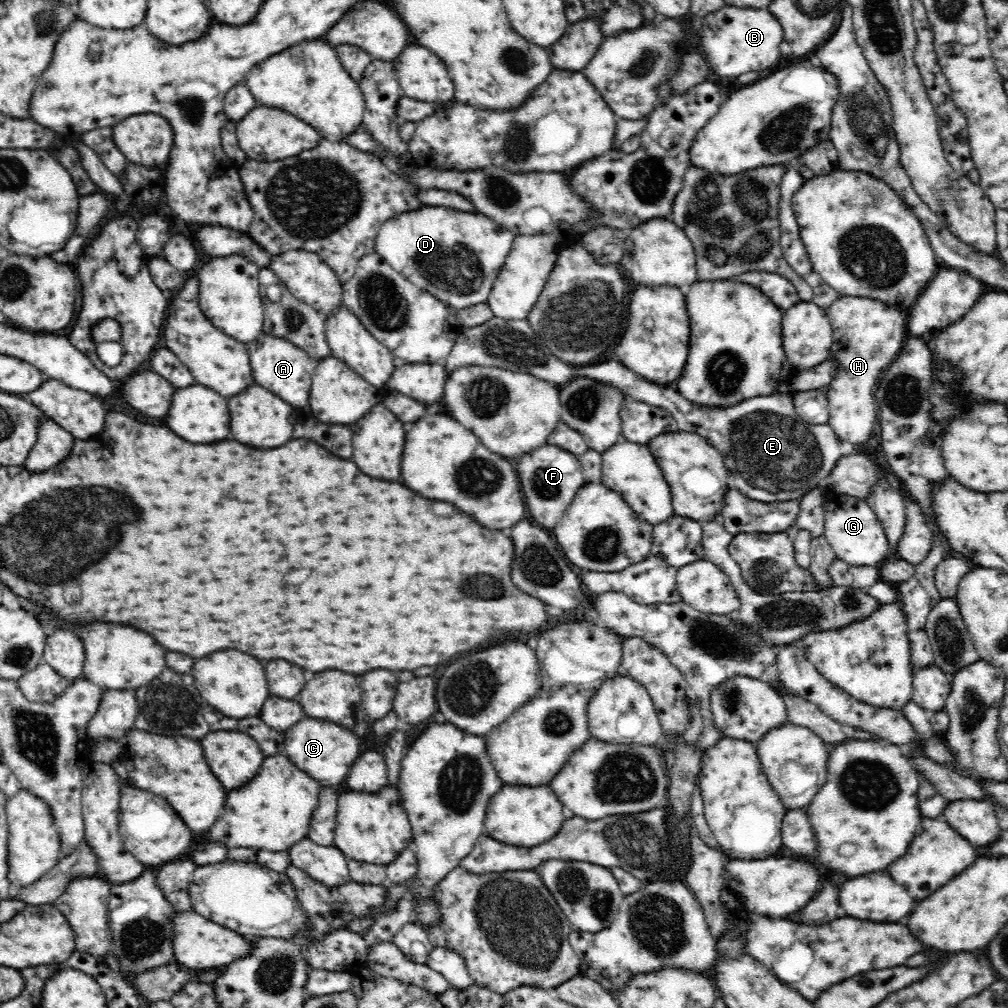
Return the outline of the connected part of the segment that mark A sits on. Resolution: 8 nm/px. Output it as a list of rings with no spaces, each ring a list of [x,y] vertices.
[[[263,333],[255,341],[246,344],[248,344],[249,360],[256,384],[274,392],[276,396],[280,396],[282,400],[286,400],[292,406],[306,406],[308,394],[310,394],[310,382],[312,382],[310,378],[316,370],[318,360],[312,358],[295,344],[278,338],[276,335]]]

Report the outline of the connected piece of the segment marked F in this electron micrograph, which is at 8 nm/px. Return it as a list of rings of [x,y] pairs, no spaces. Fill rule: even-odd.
[[[550,444],[540,446],[518,458],[516,468],[528,514],[532,514],[532,518],[546,528],[552,528],[559,521],[576,492],[585,483],[577,455]]]

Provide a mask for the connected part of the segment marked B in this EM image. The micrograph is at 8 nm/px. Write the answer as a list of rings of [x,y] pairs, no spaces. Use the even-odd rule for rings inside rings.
[[[723,6],[707,14],[702,20],[702,50],[708,64],[718,76],[740,76],[747,72],[770,71],[780,58],[780,44],[784,42],[782,25],[771,12]]]

